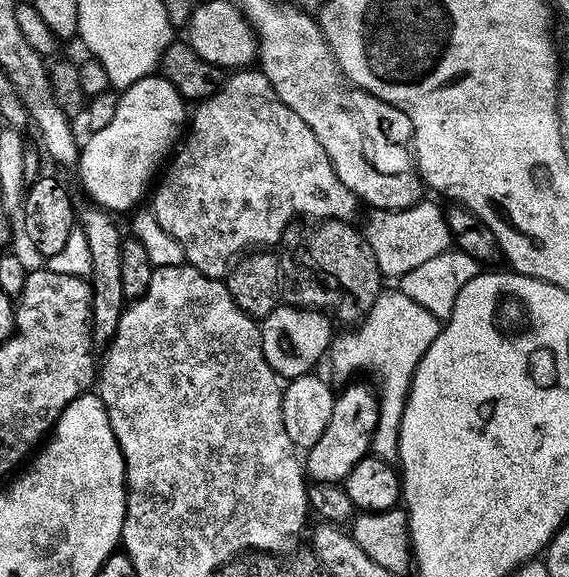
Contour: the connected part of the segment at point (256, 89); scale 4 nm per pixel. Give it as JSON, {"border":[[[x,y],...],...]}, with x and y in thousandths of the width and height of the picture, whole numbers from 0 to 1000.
{"border":[[[418,120],[406,130],[411,132],[406,137],[402,132],[374,165],[353,173],[343,192],[339,187],[316,253],[283,298],[278,326],[276,317],[269,326],[267,371],[274,383],[320,426],[325,454],[371,480],[399,475],[408,449],[397,444],[397,435],[424,437],[424,428],[439,414],[439,393],[471,392],[475,373],[494,369],[496,352],[517,366],[533,366],[538,376],[610,383],[624,378],[622,364],[633,357],[629,340],[591,307],[576,265],[569,265],[562,244],[555,244],[555,231],[492,175],[464,125]]]}

